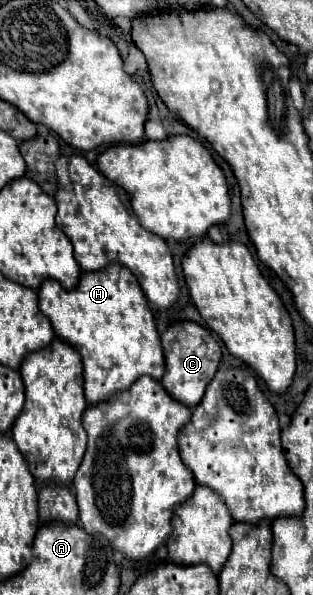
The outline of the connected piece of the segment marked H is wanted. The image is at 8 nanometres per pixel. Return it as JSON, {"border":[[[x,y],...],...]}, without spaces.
{"border":[[[113,262],[95,272],[81,272],[73,290],[63,290],[57,280],[45,280],[39,288],[39,310],[51,320],[55,334],[79,350],[89,404],[109,400],[143,374],[161,380],[165,360],[153,310],[137,278],[125,266]]]}

